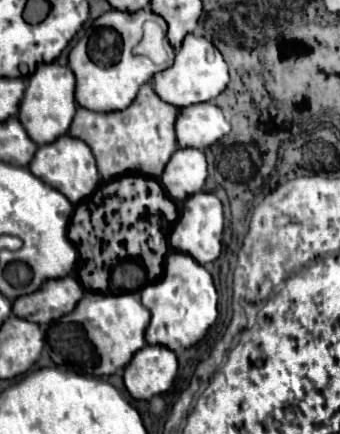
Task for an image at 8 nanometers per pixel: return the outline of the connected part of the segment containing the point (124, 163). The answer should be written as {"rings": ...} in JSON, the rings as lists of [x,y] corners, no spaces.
{"rings":[[[142,85],[136,101],[120,113],[96,113],[78,107],[68,133],[72,137],[80,137],[92,149],[104,181],[126,175],[128,171],[158,179],[172,153],[178,149],[174,133],[176,115],[178,109],[170,103],[164,103],[152,85]]]}

